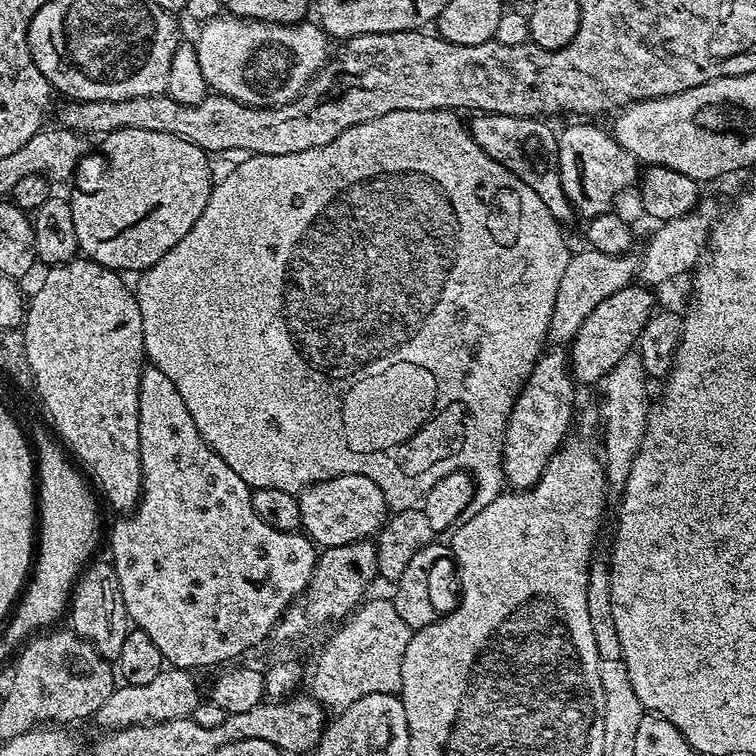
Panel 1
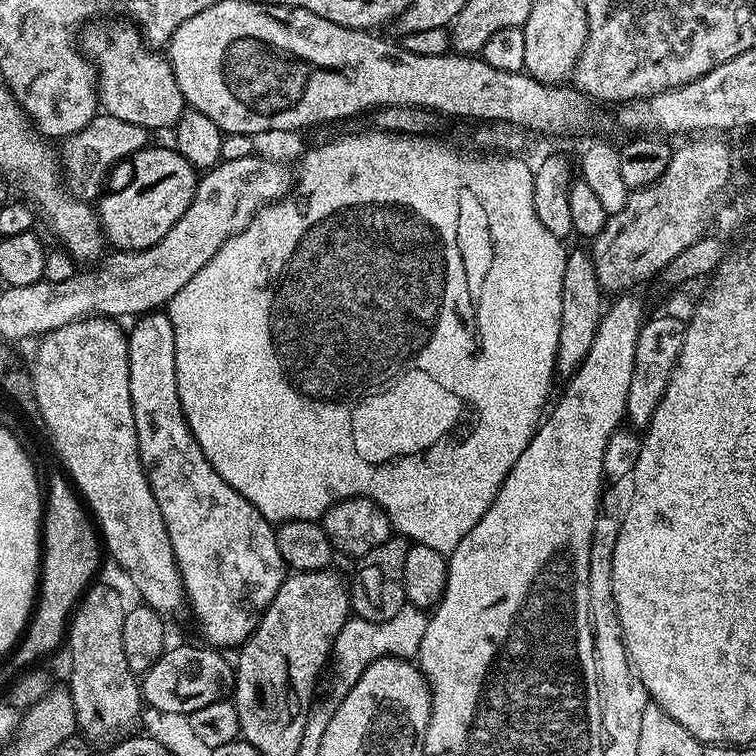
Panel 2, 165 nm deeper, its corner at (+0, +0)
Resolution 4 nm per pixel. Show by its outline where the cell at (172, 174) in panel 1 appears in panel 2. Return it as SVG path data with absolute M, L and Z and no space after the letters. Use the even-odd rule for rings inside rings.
M175 147L143 148L131 157L131 164L132 177L128 185L117 192L105 191L98 200L98 215L105 239L116 250L147 248L161 240L170 226L174 226L174 222L186 214L196 193L197 169L186 162L186 158L182 158Z

